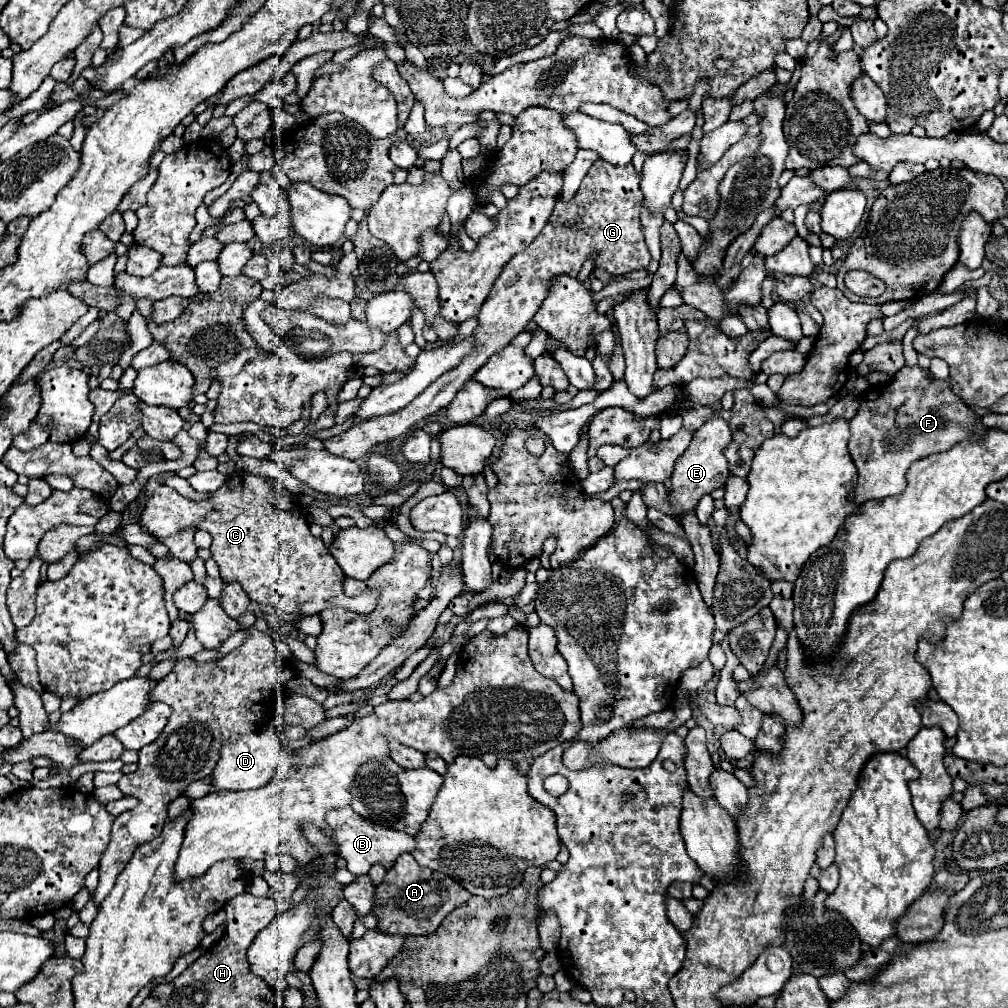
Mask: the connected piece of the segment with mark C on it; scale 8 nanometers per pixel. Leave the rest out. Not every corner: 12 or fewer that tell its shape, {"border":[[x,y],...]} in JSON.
{"border":[[270,476],[162,484],[140,526],[212,536],[222,580],[284,614],[376,608]]}

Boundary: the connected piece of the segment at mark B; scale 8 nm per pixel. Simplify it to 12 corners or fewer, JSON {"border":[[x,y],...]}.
{"border":[[350,806],[328,812],[354,876],[390,870],[414,836],[380,828]]}

